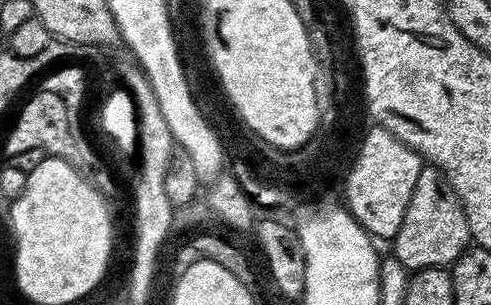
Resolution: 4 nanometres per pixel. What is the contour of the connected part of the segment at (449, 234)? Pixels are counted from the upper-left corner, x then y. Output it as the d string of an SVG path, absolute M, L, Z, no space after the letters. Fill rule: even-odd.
M423 165L420 176L416 180L416 188L412 188L412 200L408 200L408 212L404 212L404 224L400 224L400 232L396 232L396 236L392 239L394 246L392 257L408 272L433 266L450 268L462 254L466 253L471 242L470 225L462 202L456 197L450 183L446 181L445 174L437 166Z

